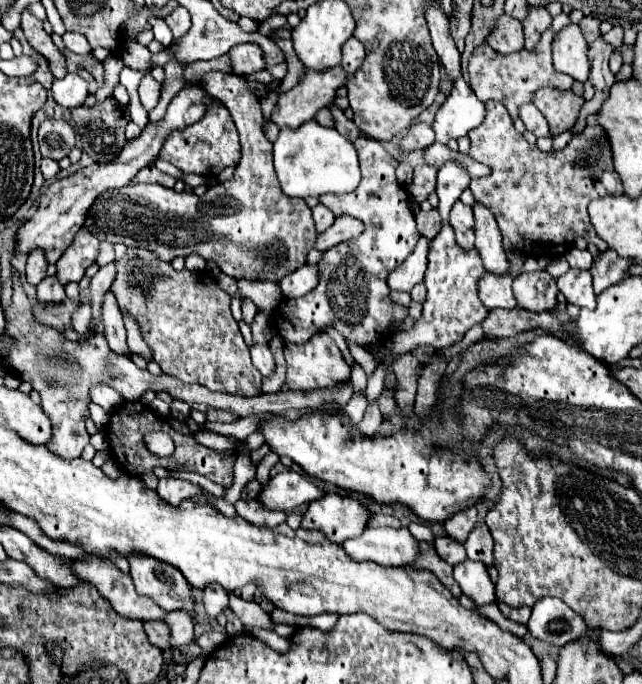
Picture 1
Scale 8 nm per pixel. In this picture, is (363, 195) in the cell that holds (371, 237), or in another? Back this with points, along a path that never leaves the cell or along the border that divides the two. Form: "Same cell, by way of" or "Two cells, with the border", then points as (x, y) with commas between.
Same cell, by way of (366, 216)

